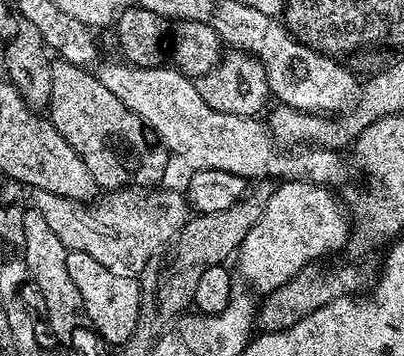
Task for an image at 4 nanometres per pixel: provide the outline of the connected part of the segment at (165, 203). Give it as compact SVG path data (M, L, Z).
M143 188L112 190L98 199L99 206L36 190L33 208L45 216L49 228L53 228L67 251L86 252L93 260L105 264L105 268L126 278L135 278L142 274L153 256L164 253L174 243L175 235L189 217L186 197L180 191L178 194L175 190L163 189L155 188L150 192Z

